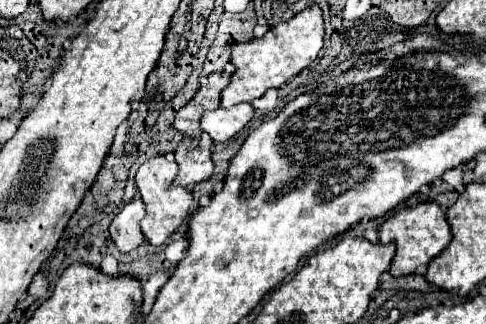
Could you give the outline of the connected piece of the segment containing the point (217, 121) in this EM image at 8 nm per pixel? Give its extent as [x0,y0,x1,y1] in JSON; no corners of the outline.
[200,104,254,142]

